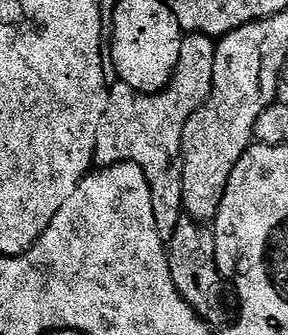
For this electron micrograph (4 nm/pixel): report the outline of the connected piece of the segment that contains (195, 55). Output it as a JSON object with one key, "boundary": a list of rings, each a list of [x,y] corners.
{"boundary":[[[191,32],[182,39],[179,66],[161,92],[133,92],[123,83],[114,83],[109,90],[109,105],[99,126],[99,138],[95,138],[93,162],[97,168],[129,160],[147,174],[155,206],[155,222],[166,241],[173,237],[175,226],[179,226],[183,218],[183,130],[191,114],[198,112],[211,94],[216,53],[217,40],[214,37]]]}

